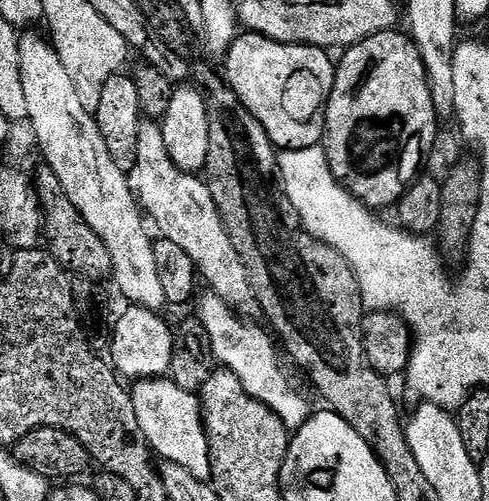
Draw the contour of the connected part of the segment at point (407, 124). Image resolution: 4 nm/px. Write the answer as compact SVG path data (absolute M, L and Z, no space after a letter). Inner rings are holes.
M393 29L366 37L366 41L358 41L341 55L344 56L336 63L334 85L324 109L323 150L334 177L355 199L373 209L395 208L421 174L420 162L425 162L431 143L438 139L438 116L434 97L430 97L422 53L418 53L411 34Z

